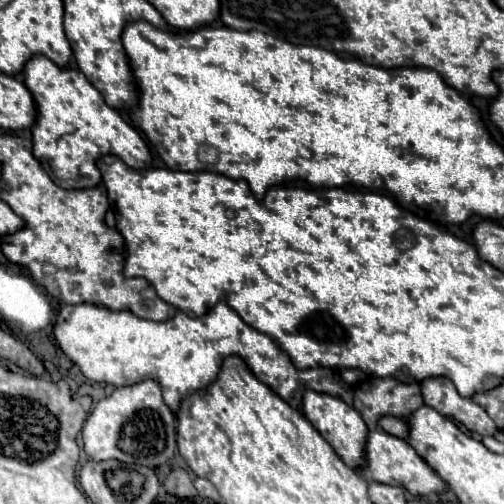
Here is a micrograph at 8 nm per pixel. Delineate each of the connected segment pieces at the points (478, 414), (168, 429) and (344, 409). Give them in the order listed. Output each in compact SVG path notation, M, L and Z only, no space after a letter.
M428 377L420 385L424 403L434 407L444 417L450 417L462 423L468 431L480 435L496 433L496 425L488 417L488 413L480 405L476 405L470 397L462 397L448 377Z
M144 379L134 385L118 387L112 395L98 401L96 409L82 429L84 451L96 461L118 459L158 467L172 459L176 449L176 417L162 399L162 387L156 379Z
M308 389L302 395L302 413L320 431L320 435L330 443L330 447L348 467L360 467L364 463L364 443L366 443L368 427L360 417L360 413L356 413L356 409L352 409L338 397Z

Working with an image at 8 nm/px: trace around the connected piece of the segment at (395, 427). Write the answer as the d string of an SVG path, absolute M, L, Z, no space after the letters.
M380 417L378 421L380 429L384 429L386 433L394 435L394 437L400 437L400 439L406 439L408 437L408 425L402 421L402 419L396 419L396 417Z

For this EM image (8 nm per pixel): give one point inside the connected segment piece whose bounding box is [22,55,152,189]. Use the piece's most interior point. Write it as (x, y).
(74, 126)

